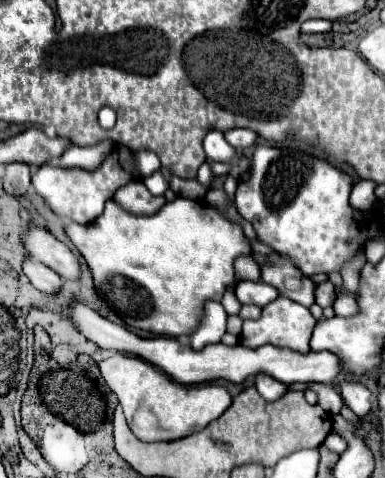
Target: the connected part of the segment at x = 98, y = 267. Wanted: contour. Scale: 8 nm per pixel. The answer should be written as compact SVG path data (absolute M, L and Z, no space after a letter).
M178 196L174 202L164 204L154 216L136 216L110 198L104 212L94 222L66 222L64 232L86 260L94 276L94 286L102 292L100 298L130 328L148 330L160 336L190 334L202 318L204 302L208 298L222 300L224 290L234 282L234 260L240 254L250 254L250 246L238 224L228 222L216 208L204 204L204 200Z

